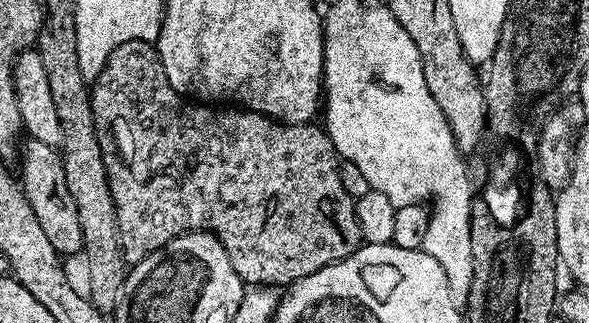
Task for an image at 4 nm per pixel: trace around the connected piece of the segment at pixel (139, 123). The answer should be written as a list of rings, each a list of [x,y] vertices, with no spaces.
[[[129,40],[129,44],[121,44],[121,48],[113,48],[103,65],[103,71],[95,77],[91,91],[91,107],[96,119],[111,126],[111,142],[115,145],[115,154],[119,163],[109,170],[111,179],[111,195],[115,201],[115,215],[119,229],[119,243],[123,245],[123,255],[128,264],[134,264],[149,256],[154,250],[161,249],[167,242],[187,231],[210,231],[216,235],[220,244],[228,253],[233,269],[244,284],[258,284],[272,288],[283,288],[299,278],[309,276],[321,268],[334,262],[345,260],[348,256],[364,245],[361,224],[357,224],[355,199],[345,192],[345,184],[341,184],[339,175],[340,157],[335,152],[326,129],[316,124],[289,124],[276,122],[263,114],[255,114],[252,110],[243,108],[216,108],[211,104],[200,104],[184,95],[178,94],[169,84],[169,76],[165,76],[165,68],[159,59],[158,49],[150,42]]]

